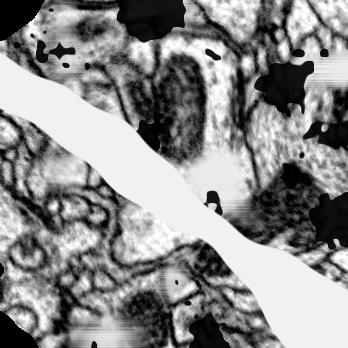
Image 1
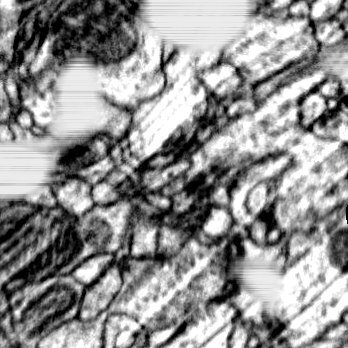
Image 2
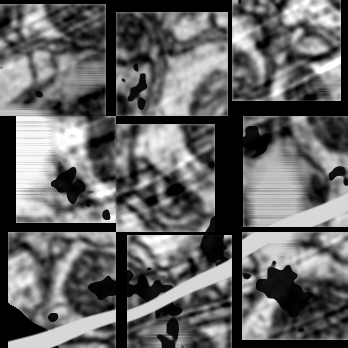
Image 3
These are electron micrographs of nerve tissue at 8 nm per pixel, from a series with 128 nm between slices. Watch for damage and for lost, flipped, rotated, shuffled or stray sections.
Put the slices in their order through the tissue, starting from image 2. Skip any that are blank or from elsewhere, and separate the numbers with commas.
2, 1, 3

